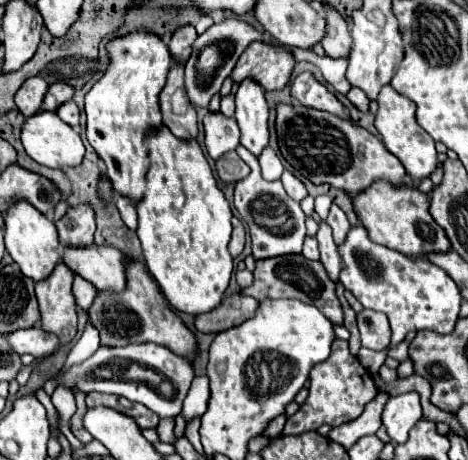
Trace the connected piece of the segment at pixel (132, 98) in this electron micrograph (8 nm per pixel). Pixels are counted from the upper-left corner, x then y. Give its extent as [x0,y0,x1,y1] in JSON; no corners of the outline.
[85,29,173,203]

